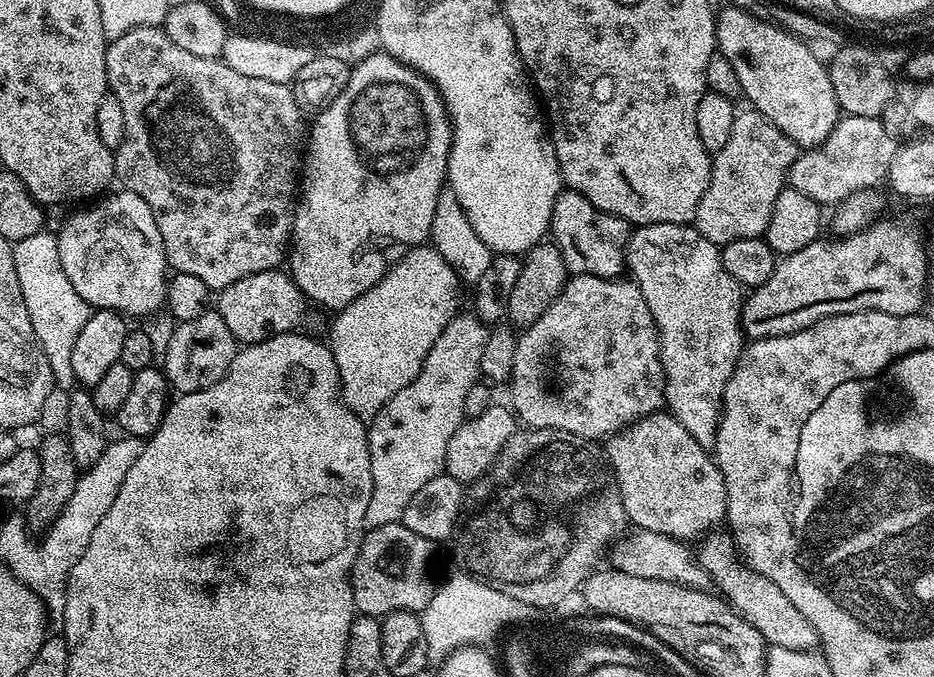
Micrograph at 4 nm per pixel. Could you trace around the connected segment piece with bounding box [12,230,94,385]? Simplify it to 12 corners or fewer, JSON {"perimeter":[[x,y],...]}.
{"perimeter":[[53,233],[12,246],[18,286],[57,385],[92,316],[70,286]]}

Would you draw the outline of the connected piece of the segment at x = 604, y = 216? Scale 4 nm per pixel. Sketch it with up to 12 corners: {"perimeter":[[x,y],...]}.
{"perimeter":[[561,190],[550,236],[569,273],[617,279],[630,225]]}

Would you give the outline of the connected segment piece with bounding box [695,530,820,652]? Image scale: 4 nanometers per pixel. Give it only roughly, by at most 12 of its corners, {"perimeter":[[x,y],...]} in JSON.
{"perimeter":[[716,530],[695,553],[765,644],[813,651],[814,626]]}

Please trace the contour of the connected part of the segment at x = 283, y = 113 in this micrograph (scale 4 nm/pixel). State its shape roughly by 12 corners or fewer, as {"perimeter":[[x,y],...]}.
{"perimeter":[[108,44],[116,180],[173,273],[285,263],[306,148],[288,84]]}

